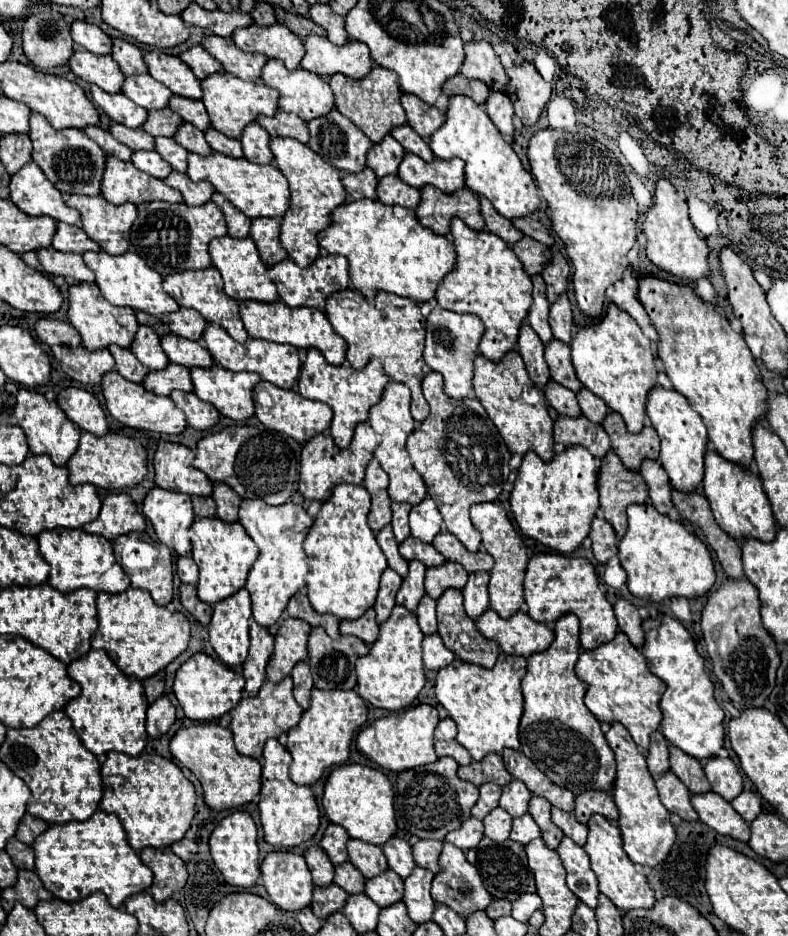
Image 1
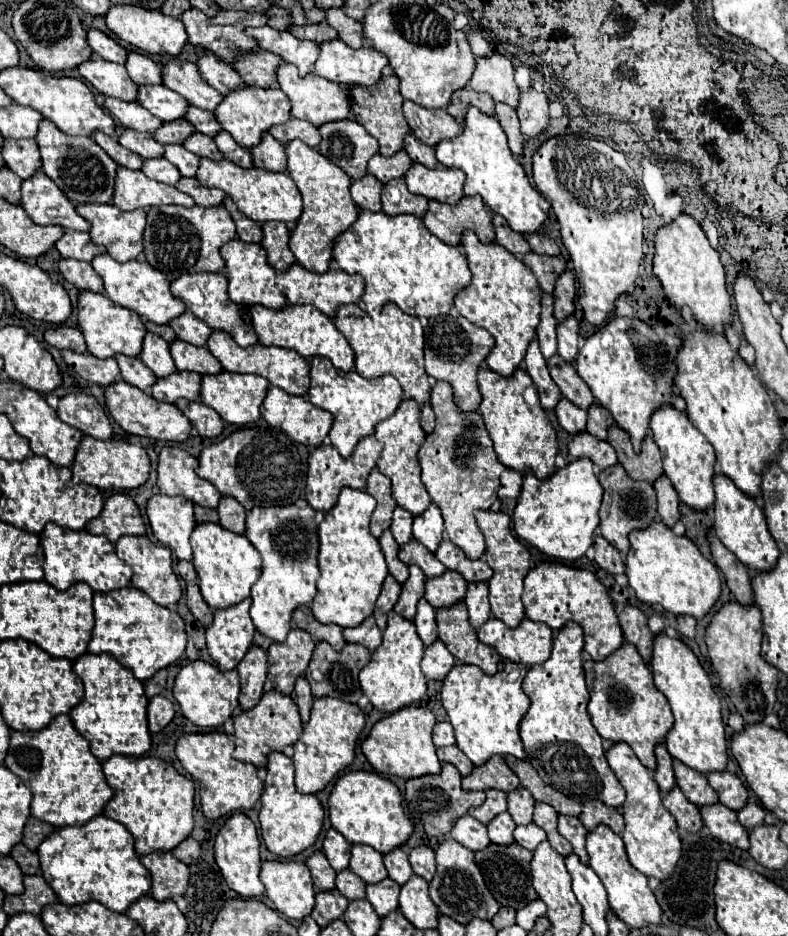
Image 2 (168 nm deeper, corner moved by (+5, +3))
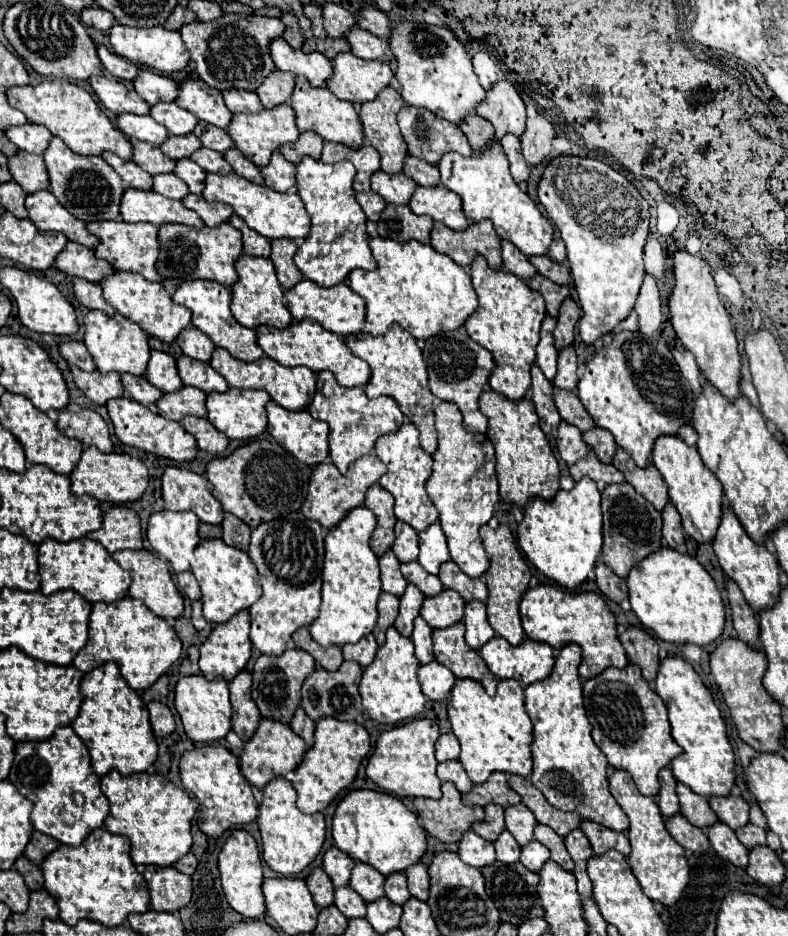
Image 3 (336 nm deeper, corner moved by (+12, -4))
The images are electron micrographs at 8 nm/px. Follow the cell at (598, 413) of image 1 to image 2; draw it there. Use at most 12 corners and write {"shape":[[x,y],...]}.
{"shape":[[598,404],[588,410],[586,432],[606,440],[614,424],[610,412]]}

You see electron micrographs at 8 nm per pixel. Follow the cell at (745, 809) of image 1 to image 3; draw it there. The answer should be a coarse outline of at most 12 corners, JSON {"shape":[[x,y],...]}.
{"shape":[[747,823],[735,831],[745,847],[765,845],[765,829]]}

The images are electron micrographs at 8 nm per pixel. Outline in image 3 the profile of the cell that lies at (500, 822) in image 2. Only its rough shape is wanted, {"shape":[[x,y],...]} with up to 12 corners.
{"shape":[[505,829],[493,843],[497,859],[519,861],[519,843]]}

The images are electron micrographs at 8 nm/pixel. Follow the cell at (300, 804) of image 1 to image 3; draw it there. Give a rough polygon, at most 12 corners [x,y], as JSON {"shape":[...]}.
{"shape":[[285,777],[263,787],[263,861],[303,871],[325,841],[323,815],[303,815]]}

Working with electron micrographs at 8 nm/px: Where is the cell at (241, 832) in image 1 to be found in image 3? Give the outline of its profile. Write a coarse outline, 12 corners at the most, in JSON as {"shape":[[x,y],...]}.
{"shape":[[245,829],[231,831],[217,867],[227,903],[265,913],[261,857]]}

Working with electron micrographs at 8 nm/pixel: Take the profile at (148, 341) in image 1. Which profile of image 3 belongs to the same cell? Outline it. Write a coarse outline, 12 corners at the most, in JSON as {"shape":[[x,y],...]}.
{"shape":[[151,349],[145,379],[163,393],[183,387],[175,359]]}

